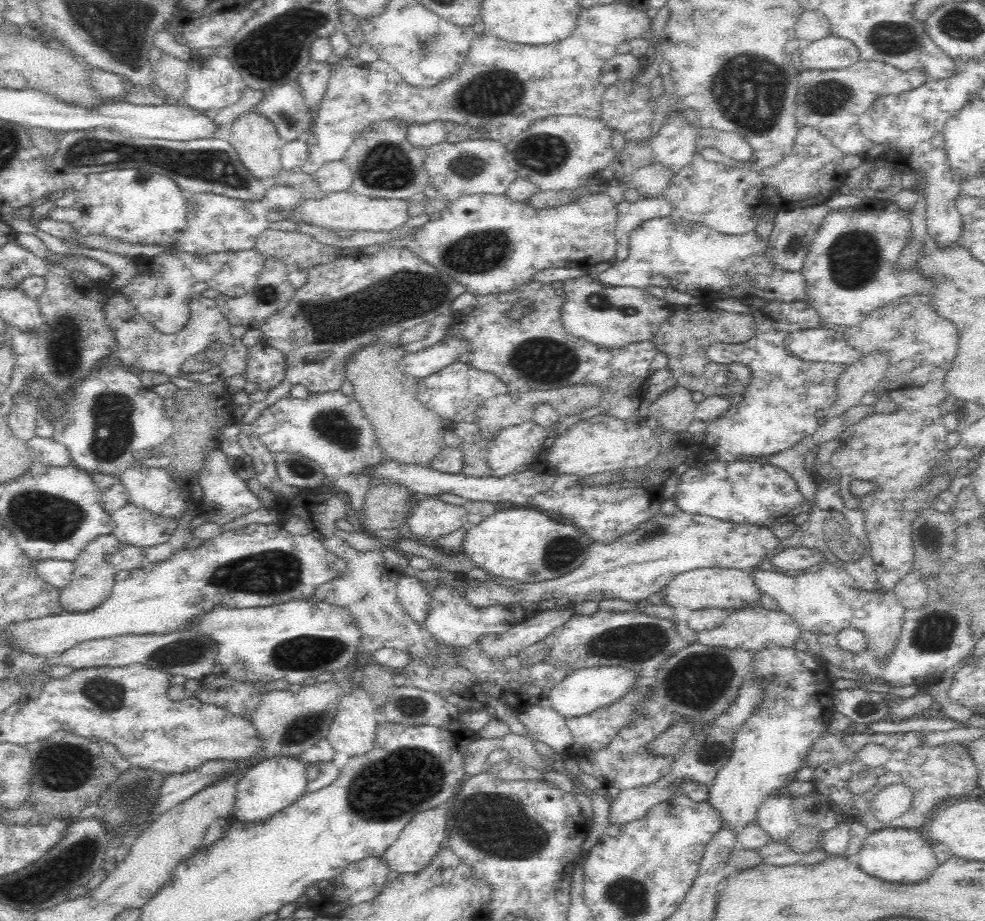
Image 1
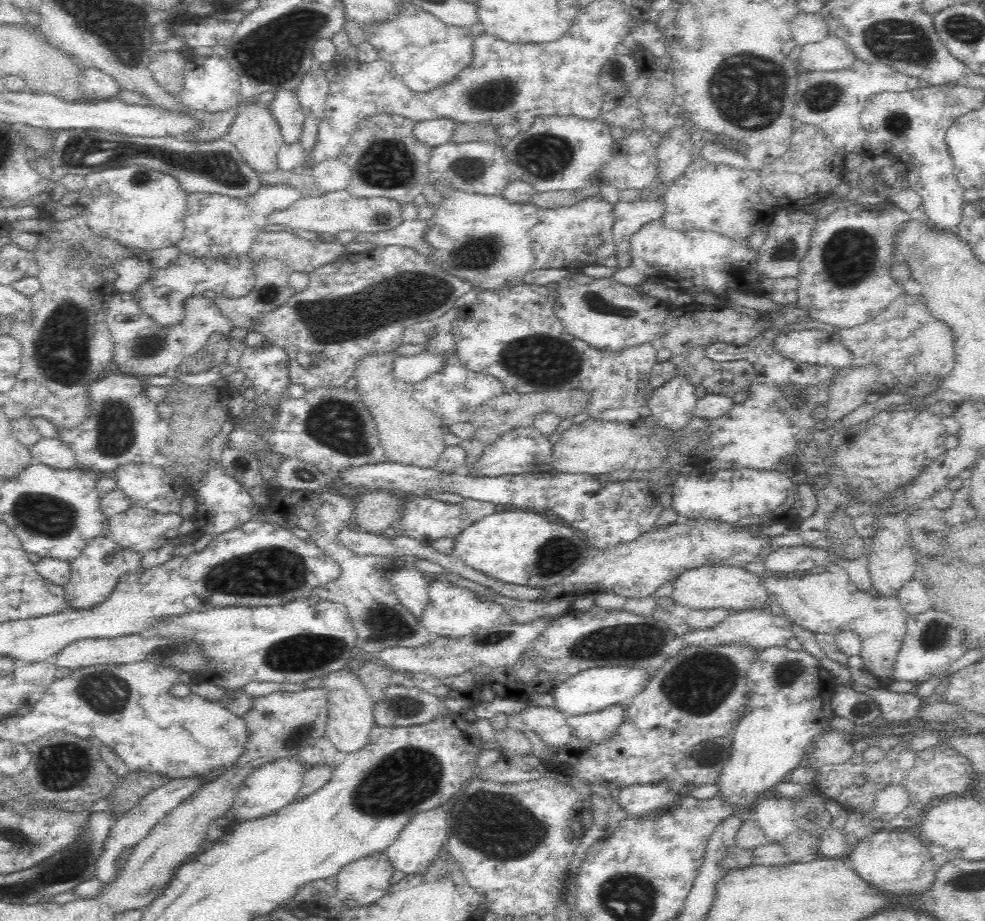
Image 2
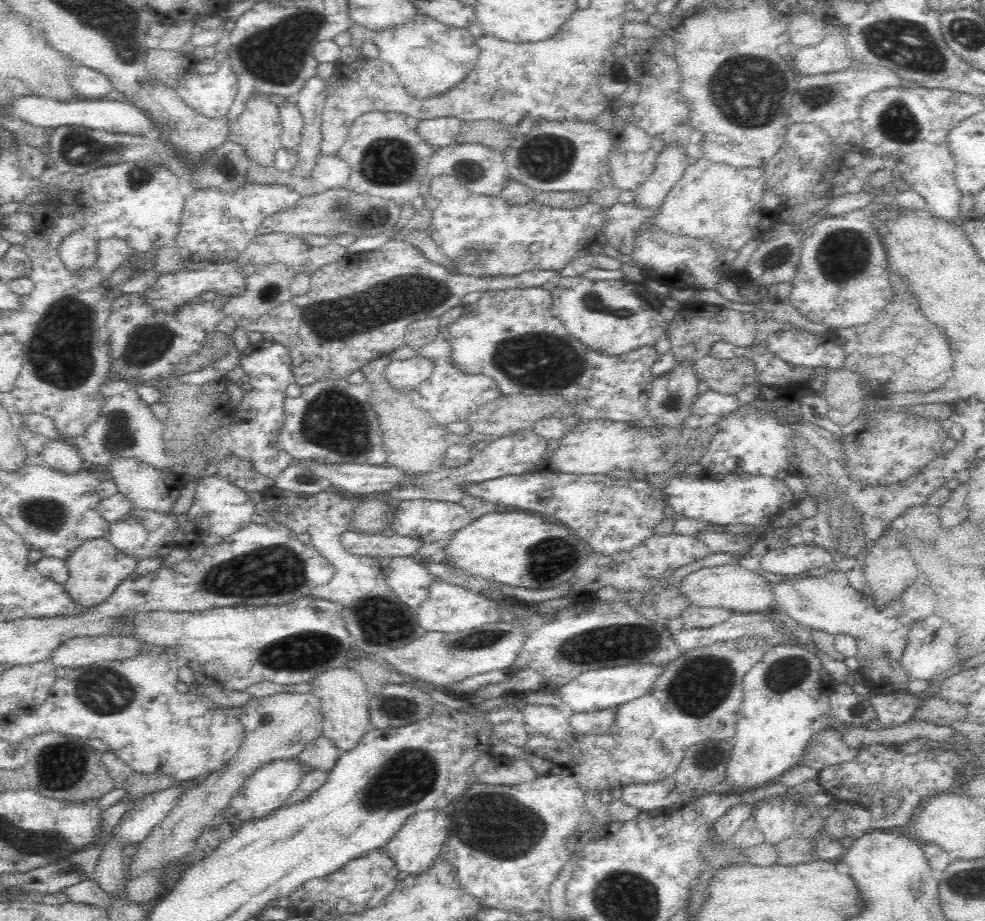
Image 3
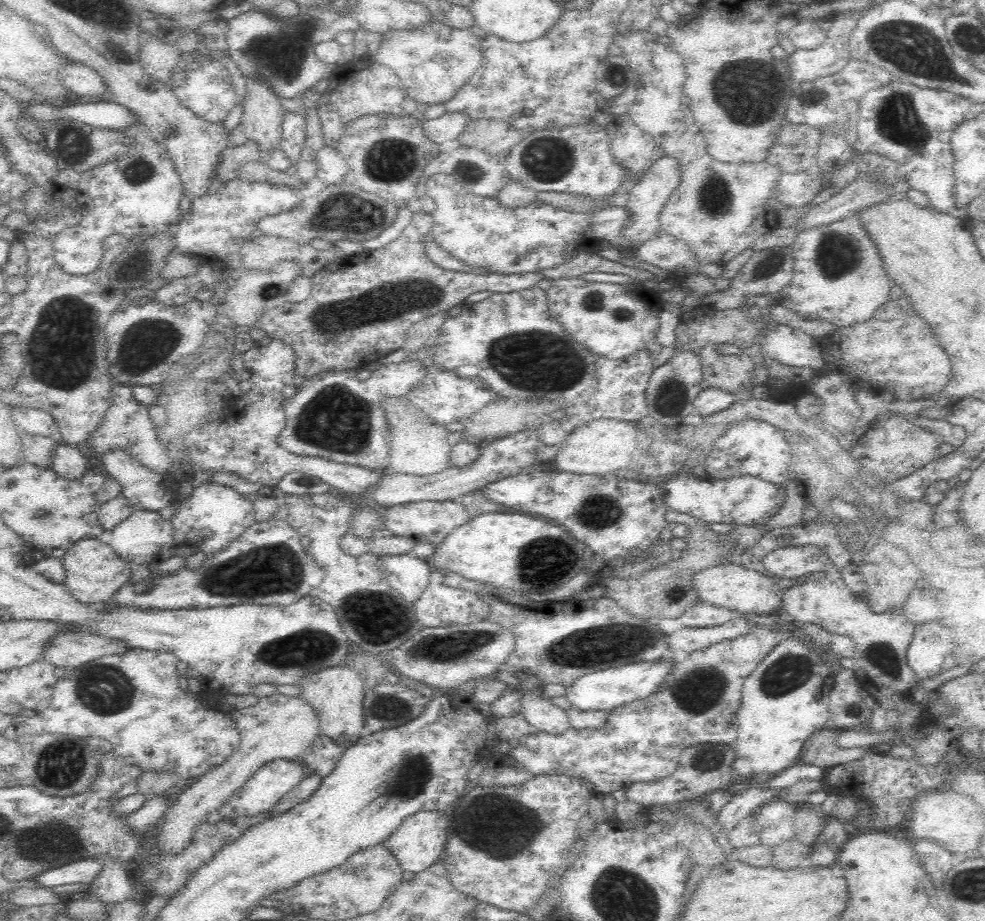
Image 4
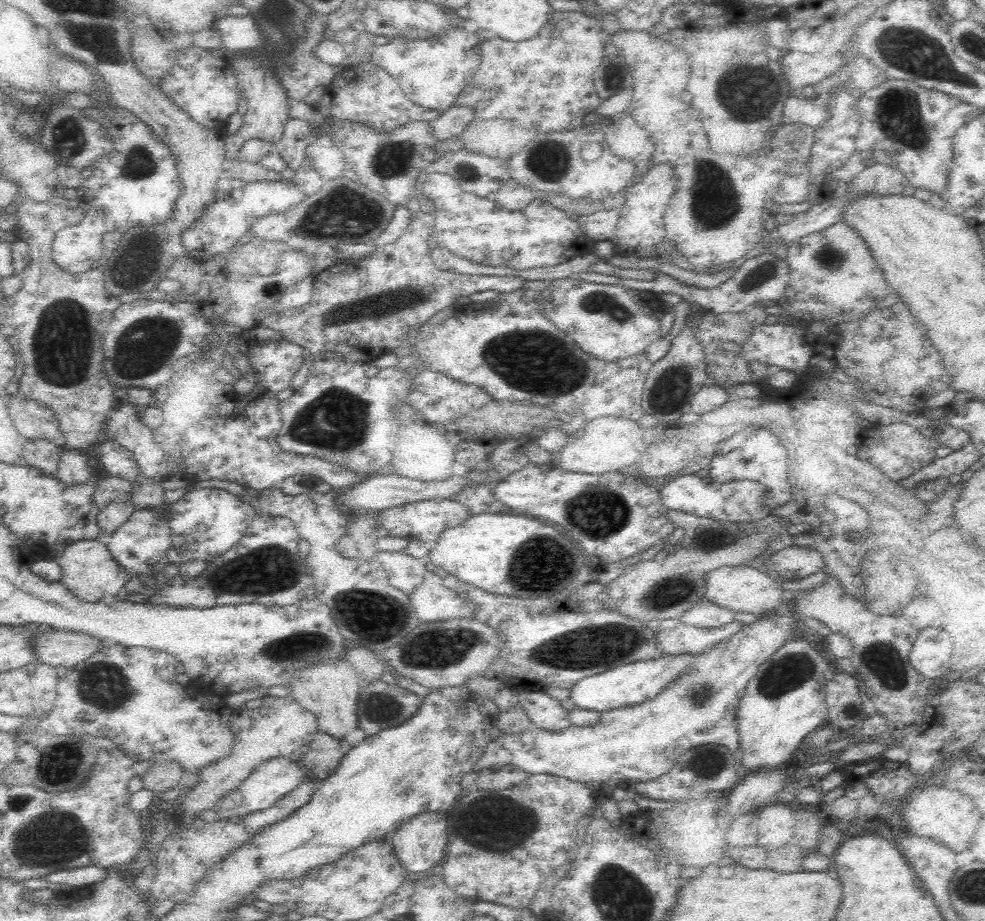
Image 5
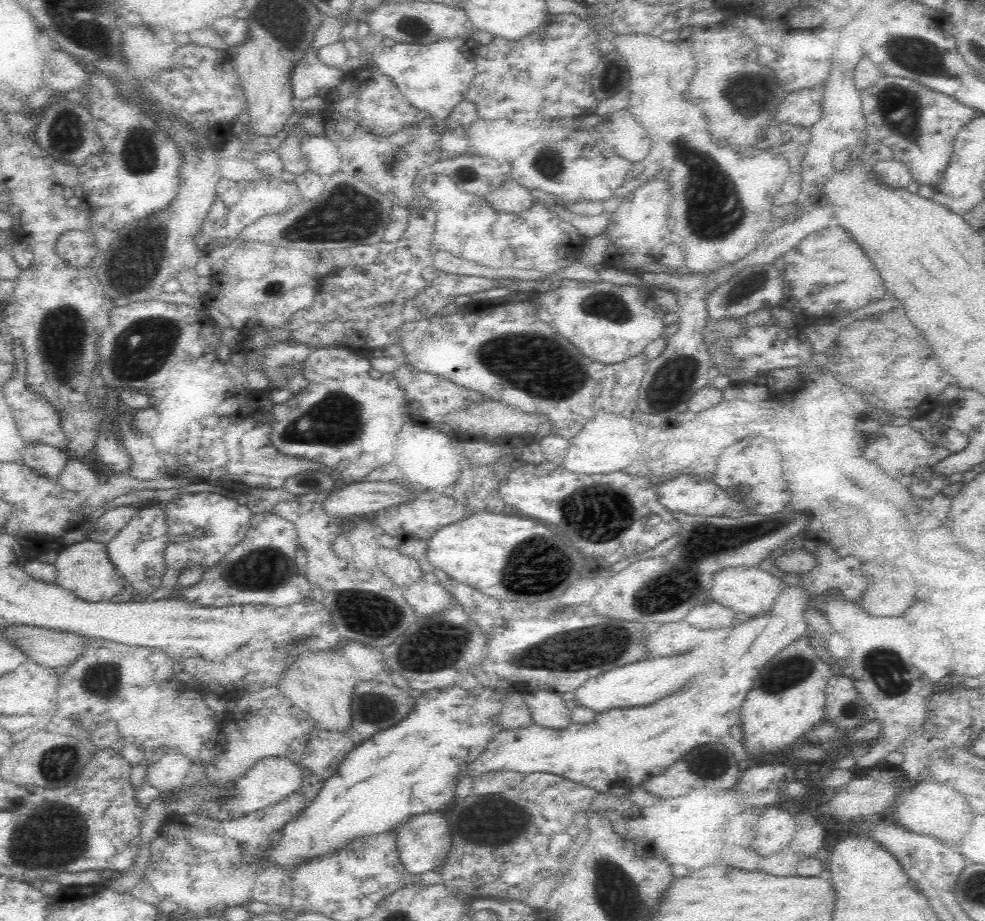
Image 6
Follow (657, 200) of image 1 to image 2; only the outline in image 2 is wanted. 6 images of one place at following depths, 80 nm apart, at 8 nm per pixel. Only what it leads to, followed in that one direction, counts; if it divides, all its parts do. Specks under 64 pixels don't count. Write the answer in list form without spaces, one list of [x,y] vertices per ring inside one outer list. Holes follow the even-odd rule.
[[[618,201],[612,208],[612,238],[617,267],[626,268],[631,261],[631,238],[642,226],[658,221],[664,214],[663,201]]]

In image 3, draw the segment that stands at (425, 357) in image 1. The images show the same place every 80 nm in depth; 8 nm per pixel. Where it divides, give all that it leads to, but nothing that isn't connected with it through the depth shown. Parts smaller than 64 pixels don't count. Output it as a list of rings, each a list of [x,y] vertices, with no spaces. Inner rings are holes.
[[[418,356],[408,360],[391,360],[384,369],[385,380],[395,392],[411,392],[432,374],[434,364]]]

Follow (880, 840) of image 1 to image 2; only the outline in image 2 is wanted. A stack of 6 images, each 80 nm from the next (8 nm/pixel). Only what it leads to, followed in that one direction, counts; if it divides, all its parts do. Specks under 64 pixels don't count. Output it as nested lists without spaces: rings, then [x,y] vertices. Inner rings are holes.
[[[874,832],[860,840],[853,850],[849,850],[846,861],[852,860],[852,868],[860,878],[864,878],[876,892],[884,892],[888,896],[904,896],[904,894],[924,894],[934,884],[934,864],[932,858],[918,836],[908,832]]]

